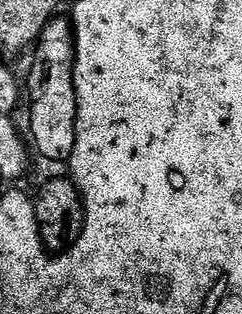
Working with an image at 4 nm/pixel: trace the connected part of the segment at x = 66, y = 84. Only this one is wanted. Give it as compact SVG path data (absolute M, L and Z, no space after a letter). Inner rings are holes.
M52 18L43 25L43 33L34 45L35 57L31 60L31 69L25 76L25 100L31 103L31 140L35 148L47 160L70 161L75 141L80 139L79 124L81 117L77 114L77 94L75 93L75 34L70 19Z

